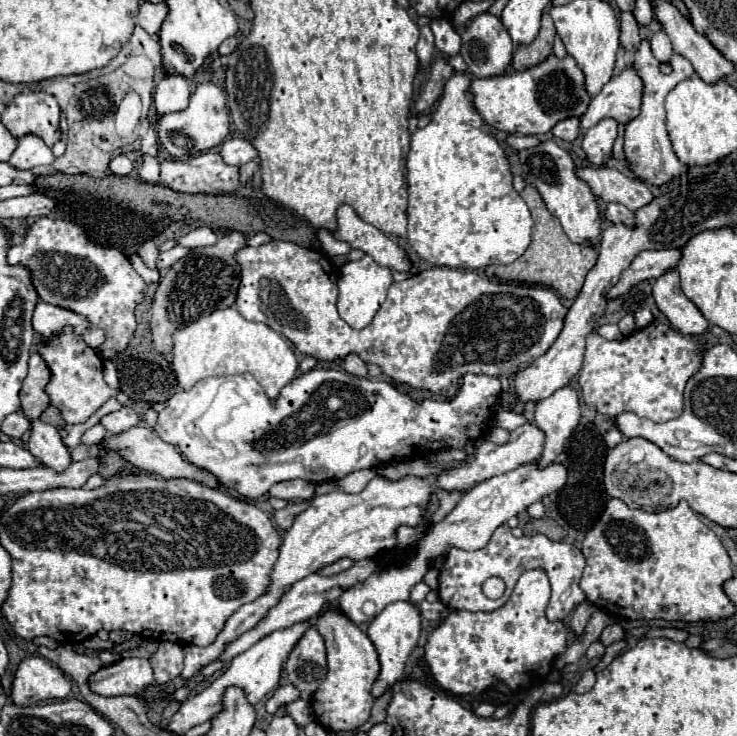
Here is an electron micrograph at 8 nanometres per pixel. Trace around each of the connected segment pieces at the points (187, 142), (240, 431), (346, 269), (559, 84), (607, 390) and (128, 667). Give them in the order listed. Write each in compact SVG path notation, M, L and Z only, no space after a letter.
M211 82L199 84L193 90L189 98L189 106L185 110L163 114L161 120L157 122L157 136L161 140L161 146L171 156L177 156L177 158L195 156L199 152L215 148L225 140L227 134L229 134L229 112L227 112L225 92Z
M319 368L295 378L283 388L275 406L269 404L263 388L249 374L205 378L187 392L177 392L167 400L159 412L153 432L161 440L181 448L181 456L197 468L205 468L217 476L219 484L237 490L241 496L257 500L269 492L277 482L301 478L313 484L325 480L339 480L361 468L375 468L393 460L413 458L415 454L427 454L441 448L463 448L467 440L481 438L487 432L489 418L495 400L501 392L501 384L493 376L469 374L463 378L461 390L453 400L411 400L395 386L383 380L357 378L343 370Z
M363 256L359 262L349 262L341 268L341 278L339 278L339 298L337 298L337 310L339 316L355 330L365 328L381 304L385 302L387 290L393 284L393 272L391 268L379 266L379 264L369 264L369 256Z
M555 54L523 72L477 78L471 82L471 92L475 96L477 112L489 126L509 134L529 136L549 134L553 126L565 118L581 118L591 102L591 96L585 90L585 74L573 56L557 58Z
M655 322L621 340L605 340L591 332L579 372L579 386L585 392L583 400L589 408L609 418L635 412L653 422L673 420L683 412L685 384L701 368L705 344L705 340L685 336L669 324Z
M121 658L89 678L91 690L101 696L137 694L153 682L153 668L145 658Z

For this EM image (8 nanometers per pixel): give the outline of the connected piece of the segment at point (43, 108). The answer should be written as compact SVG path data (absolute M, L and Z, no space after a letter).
M23 92L13 98L13 102L5 108L1 122L15 136L35 134L49 148L59 142L59 104L47 92Z

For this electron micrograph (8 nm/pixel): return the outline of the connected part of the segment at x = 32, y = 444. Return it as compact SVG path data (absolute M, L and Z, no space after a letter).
M31 420L31 438L27 444L29 452L43 462L43 466L49 466L53 470L65 470L71 464L69 450L65 448L61 434L55 426L37 420Z

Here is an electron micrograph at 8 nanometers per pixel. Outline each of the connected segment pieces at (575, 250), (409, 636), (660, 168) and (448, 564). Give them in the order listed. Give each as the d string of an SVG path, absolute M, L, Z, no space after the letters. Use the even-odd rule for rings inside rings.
M525 186L521 190L521 198L529 206L533 222L535 222L533 240L531 240L529 248L525 250L525 254L521 258L517 258L511 264L501 264L501 266L491 264L491 266L485 268L485 274L489 278L499 278L499 280L519 280L519 282L529 282L529 284L543 284L543 286L549 286L549 288L557 290L563 298L573 300L581 292L587 272L597 262L597 256L599 256L597 248L593 244L589 244L589 242L573 244L567 238L567 234L563 232L559 220L549 214L545 202L541 200L535 186Z
M409 600L393 602L393 604L385 606L385 610L381 614L375 616L375 620L369 624L367 634L373 640L377 654L379 654L379 662L381 662L379 680L373 684L371 692L373 692L373 696L381 696L395 680L401 678L407 658L409 658L411 650L417 646L417 640L421 634L421 614L419 614L417 606L411 604Z
M649 40L641 42L641 48L635 52L633 66L641 74L645 90L643 90L641 114L625 126L625 156L627 156L627 162L631 164L633 172L641 180L645 180L645 182L649 180L649 184L663 186L673 176L679 176L687 168L685 164L679 162L679 158L673 152L673 146L671 146L671 140L669 140L669 134L667 134L667 128L665 128L665 106L663 106L663 102L665 102L667 92L675 84L679 84L683 78L691 78L695 74L695 70L693 70L693 66L691 66L691 62L687 58L683 58L681 54L673 54L673 58L671 58L671 66L673 66L671 74L663 74L661 72L661 62L655 60L653 54L651 54Z
M503 526L503 532L495 532L487 544L487 550L477 550L477 552L463 552L453 548L446 556L444 567L439 574L440 586L438 587L438 595L441 602L449 608L449 610L469 610L469 612L493 612L497 608L501 608L509 596L511 590L519 578L519 568L521 572L527 568L543 568L547 572L547 576L551 578L551 604L547 610L547 620L549 622L557 622L557 620L565 620L569 618L569 614L573 612L573 608L577 604L581 604L585 600L583 590L579 588L579 580L581 580L581 572L585 568L585 558L581 554L579 548L575 548L573 544L567 542L551 542L547 536L543 534L535 534L531 538L521 536L515 538L511 534L511 528ZM523 558L529 558L529 564L521 564ZM491 576L499 576L505 580L505 594L499 600L489 600L481 586L485 582L485 578Z

